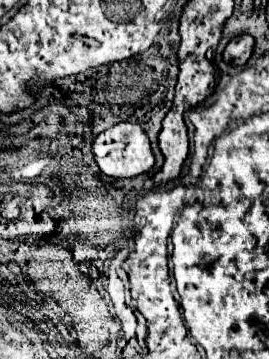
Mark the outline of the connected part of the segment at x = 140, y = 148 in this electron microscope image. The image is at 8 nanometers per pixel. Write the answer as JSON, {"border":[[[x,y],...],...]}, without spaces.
{"border":[[[121,122],[101,132],[93,142],[93,154],[101,172],[113,178],[133,178],[143,172],[149,172],[155,166],[155,156],[147,134],[139,124],[131,124],[131,122]]]}

